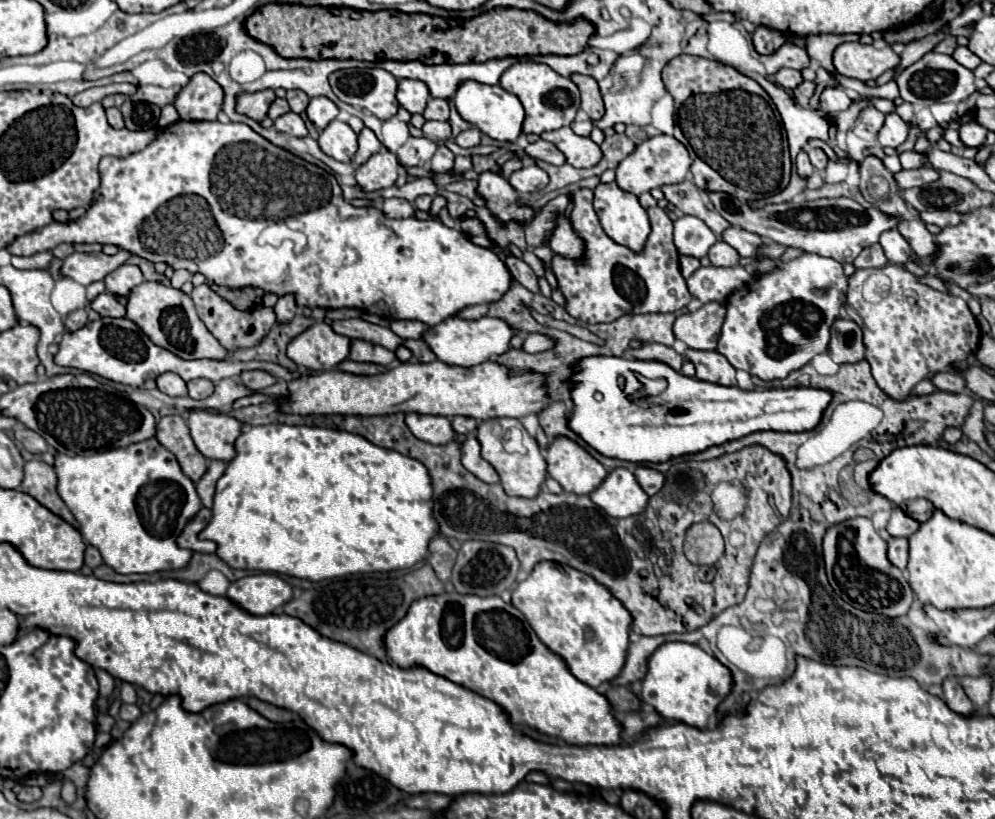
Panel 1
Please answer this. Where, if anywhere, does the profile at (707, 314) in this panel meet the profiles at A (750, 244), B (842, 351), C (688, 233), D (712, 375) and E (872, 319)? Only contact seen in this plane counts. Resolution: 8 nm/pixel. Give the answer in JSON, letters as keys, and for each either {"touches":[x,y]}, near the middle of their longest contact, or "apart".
{"A":"apart","B":"apart","C":"apart","D":{"touches":[701,350]},"E":"apart"}

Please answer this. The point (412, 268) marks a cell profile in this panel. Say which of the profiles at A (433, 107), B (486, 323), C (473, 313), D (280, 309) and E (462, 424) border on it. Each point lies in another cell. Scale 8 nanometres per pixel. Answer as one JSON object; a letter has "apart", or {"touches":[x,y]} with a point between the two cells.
{"A":"apart","B":{"touches":[443,320]},"C":{"touches":[472,305]},"D":{"touches":[294,299]},"E":"apart"}

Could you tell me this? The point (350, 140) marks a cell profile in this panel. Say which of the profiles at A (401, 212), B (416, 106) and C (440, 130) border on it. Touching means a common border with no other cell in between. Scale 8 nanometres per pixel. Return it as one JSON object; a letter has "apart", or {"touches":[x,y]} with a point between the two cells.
{"A":"apart","B":"apart","C":"apart"}

